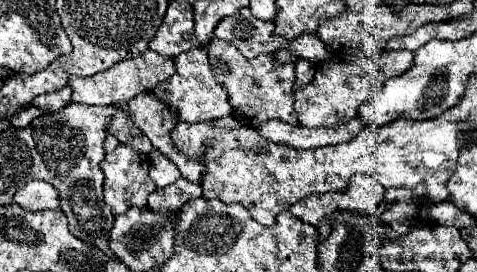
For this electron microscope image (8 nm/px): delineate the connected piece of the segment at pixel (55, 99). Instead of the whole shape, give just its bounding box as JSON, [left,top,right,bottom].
[32,85,72,113]

